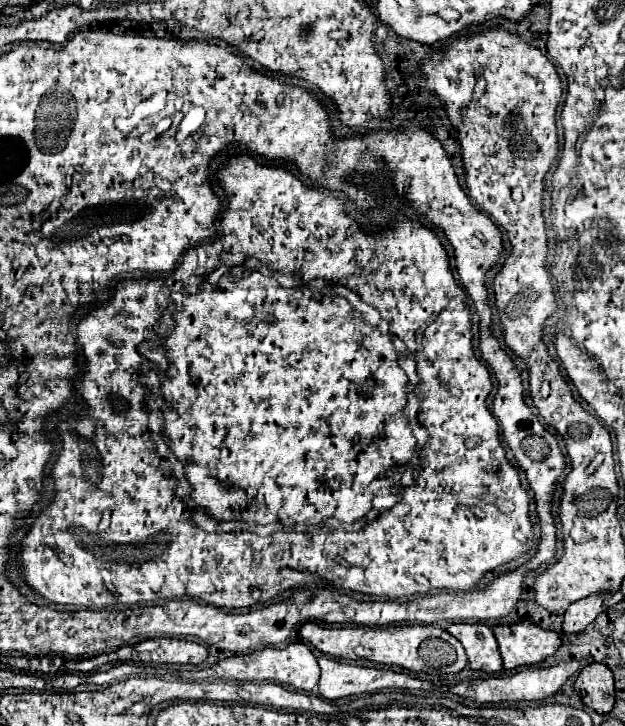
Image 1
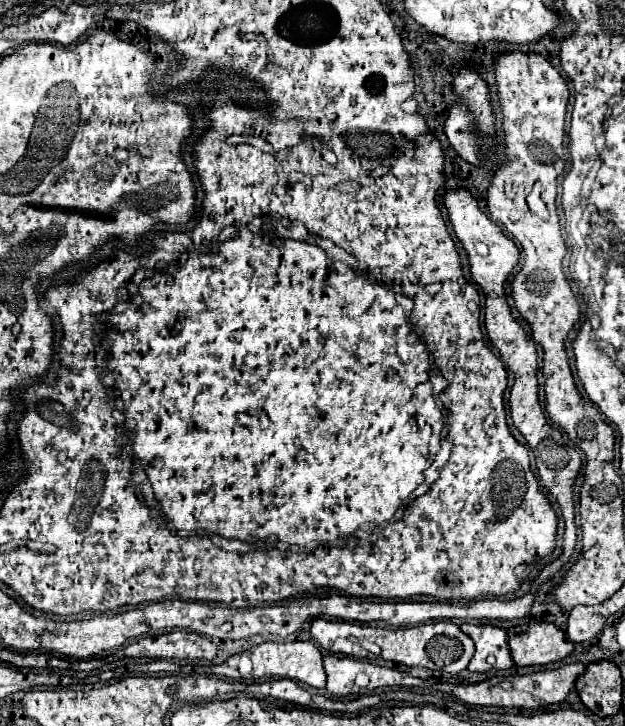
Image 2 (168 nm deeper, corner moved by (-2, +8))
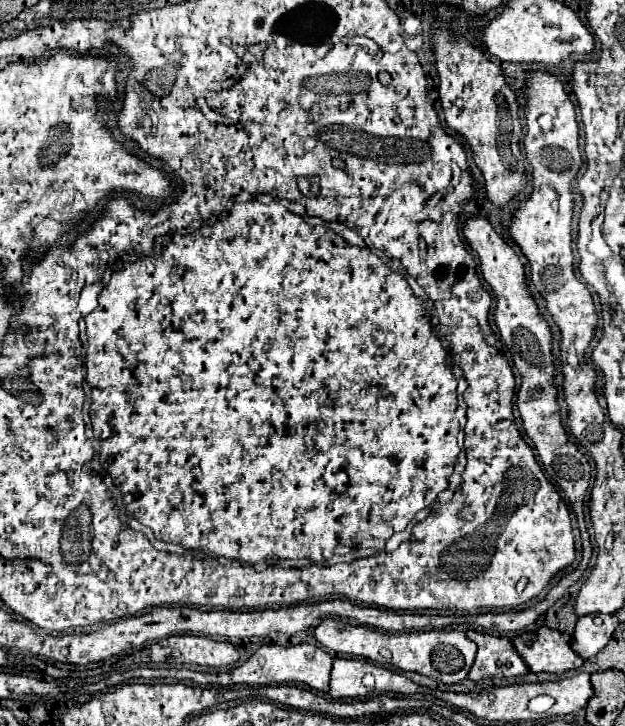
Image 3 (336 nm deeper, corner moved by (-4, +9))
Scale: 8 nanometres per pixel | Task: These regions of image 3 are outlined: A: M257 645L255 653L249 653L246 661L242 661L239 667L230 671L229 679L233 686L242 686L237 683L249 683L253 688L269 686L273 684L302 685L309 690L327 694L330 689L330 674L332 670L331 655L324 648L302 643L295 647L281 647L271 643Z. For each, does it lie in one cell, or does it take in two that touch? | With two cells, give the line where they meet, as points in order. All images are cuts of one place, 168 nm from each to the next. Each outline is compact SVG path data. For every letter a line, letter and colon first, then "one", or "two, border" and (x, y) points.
A: one

